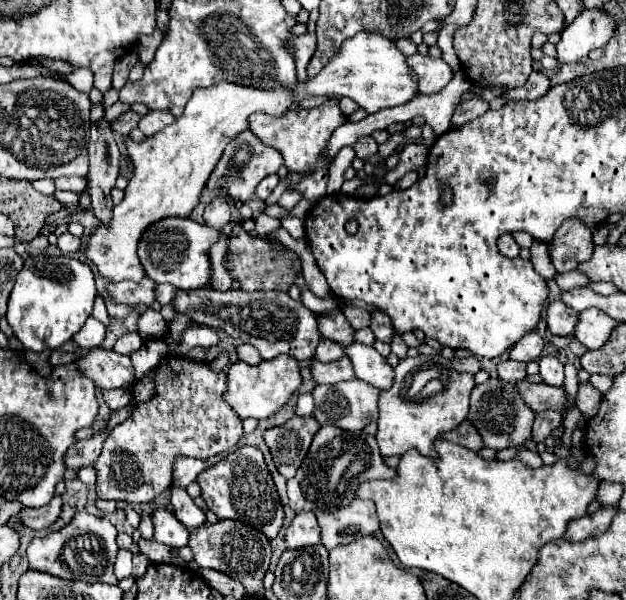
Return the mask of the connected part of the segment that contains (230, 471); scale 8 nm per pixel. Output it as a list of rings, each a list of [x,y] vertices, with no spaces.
[[[241,446],[233,450],[227,458],[203,470],[195,482],[201,488],[201,498],[205,500],[207,508],[215,512],[221,520],[231,518],[231,520],[247,522],[257,530],[261,530],[267,538],[275,538],[277,532],[281,530],[285,518],[283,506],[279,502],[279,494],[275,490],[273,478],[267,470],[267,464],[259,448]]]

